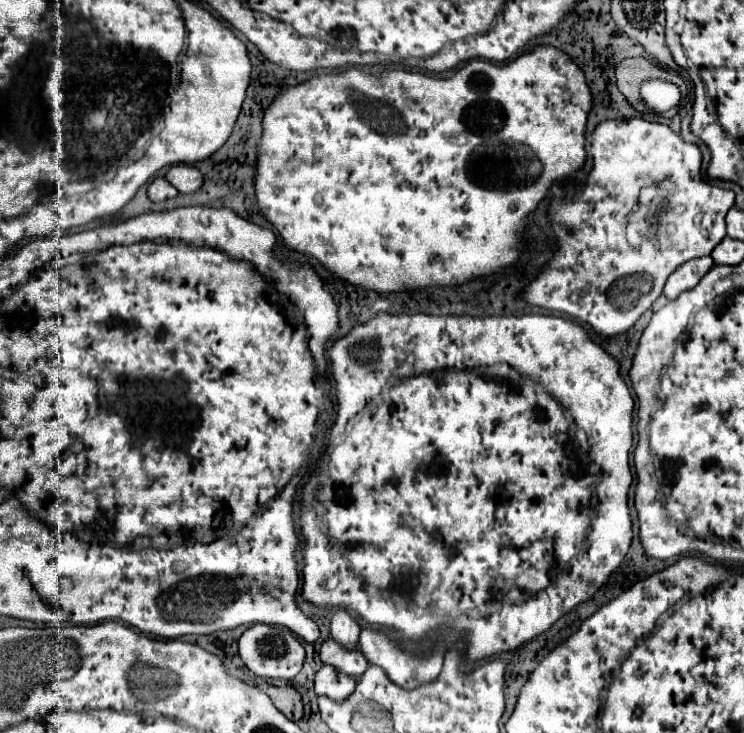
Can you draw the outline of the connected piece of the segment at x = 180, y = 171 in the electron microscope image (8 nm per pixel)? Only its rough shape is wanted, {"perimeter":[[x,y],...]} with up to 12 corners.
{"perimeter":[[176,164],[166,180],[178,192],[196,192],[202,174],[196,166]]}

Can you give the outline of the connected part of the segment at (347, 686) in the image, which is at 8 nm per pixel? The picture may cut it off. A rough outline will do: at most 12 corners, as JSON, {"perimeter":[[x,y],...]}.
{"perimeter":[[334,666],[316,672],[318,696],[342,702],[354,692],[354,678]]}

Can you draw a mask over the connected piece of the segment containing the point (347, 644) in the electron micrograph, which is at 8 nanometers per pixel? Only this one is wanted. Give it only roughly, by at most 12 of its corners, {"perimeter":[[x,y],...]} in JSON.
{"perimeter":[[344,608],[332,616],[330,636],[344,648],[358,646],[358,622]]}

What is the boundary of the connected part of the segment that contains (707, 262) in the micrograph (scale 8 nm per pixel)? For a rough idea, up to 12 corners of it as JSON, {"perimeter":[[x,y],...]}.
{"perimeter":[[710,256],[686,262],[668,276],[664,296],[694,288],[714,266]]}

